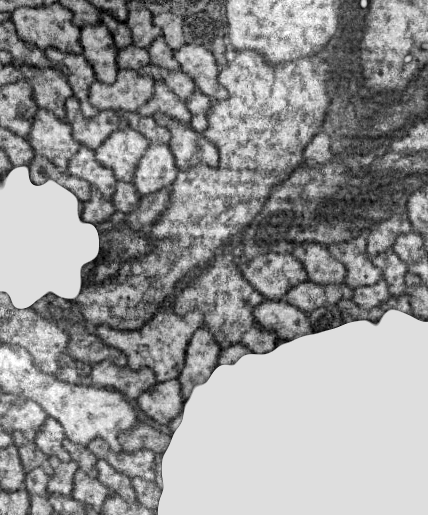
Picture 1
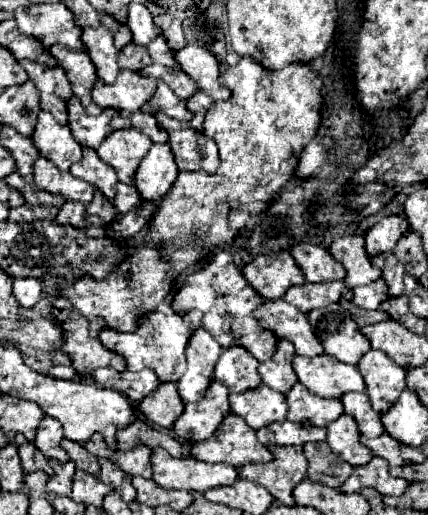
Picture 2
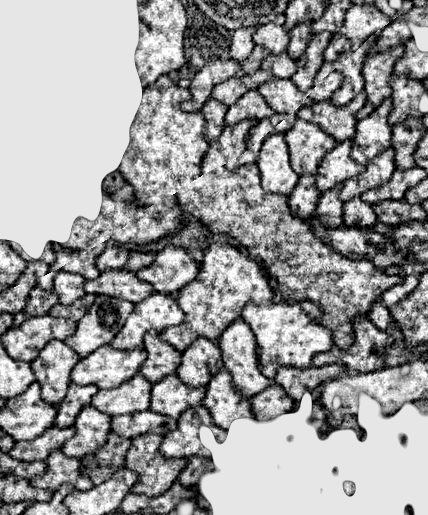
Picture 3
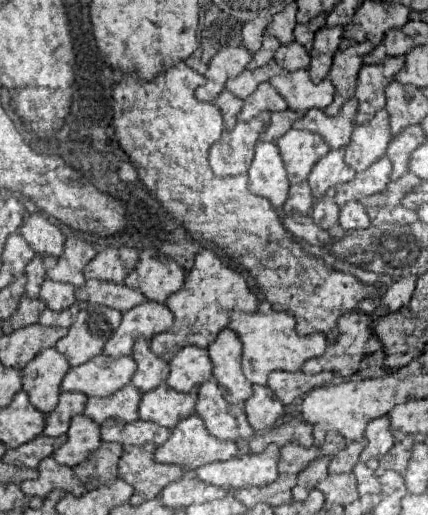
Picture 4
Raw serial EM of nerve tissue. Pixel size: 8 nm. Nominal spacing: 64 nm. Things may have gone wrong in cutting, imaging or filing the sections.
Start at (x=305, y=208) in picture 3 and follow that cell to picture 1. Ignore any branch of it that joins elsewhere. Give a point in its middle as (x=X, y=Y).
(x=125, y=199)

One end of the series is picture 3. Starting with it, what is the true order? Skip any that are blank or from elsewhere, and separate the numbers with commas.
3, 4, 2, 1

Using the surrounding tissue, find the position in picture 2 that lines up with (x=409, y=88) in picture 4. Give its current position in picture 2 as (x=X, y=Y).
(x=18, y=88)

